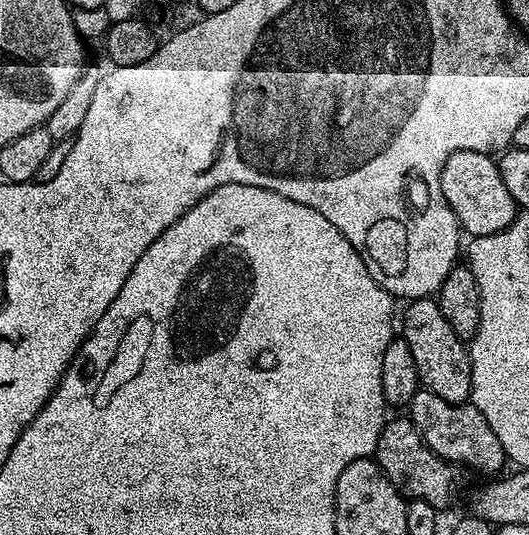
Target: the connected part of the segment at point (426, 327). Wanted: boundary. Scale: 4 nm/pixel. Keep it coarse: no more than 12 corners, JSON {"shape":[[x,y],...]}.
{"shape":[[435,298],[404,311],[421,388],[447,403],[472,398],[465,340]]}

